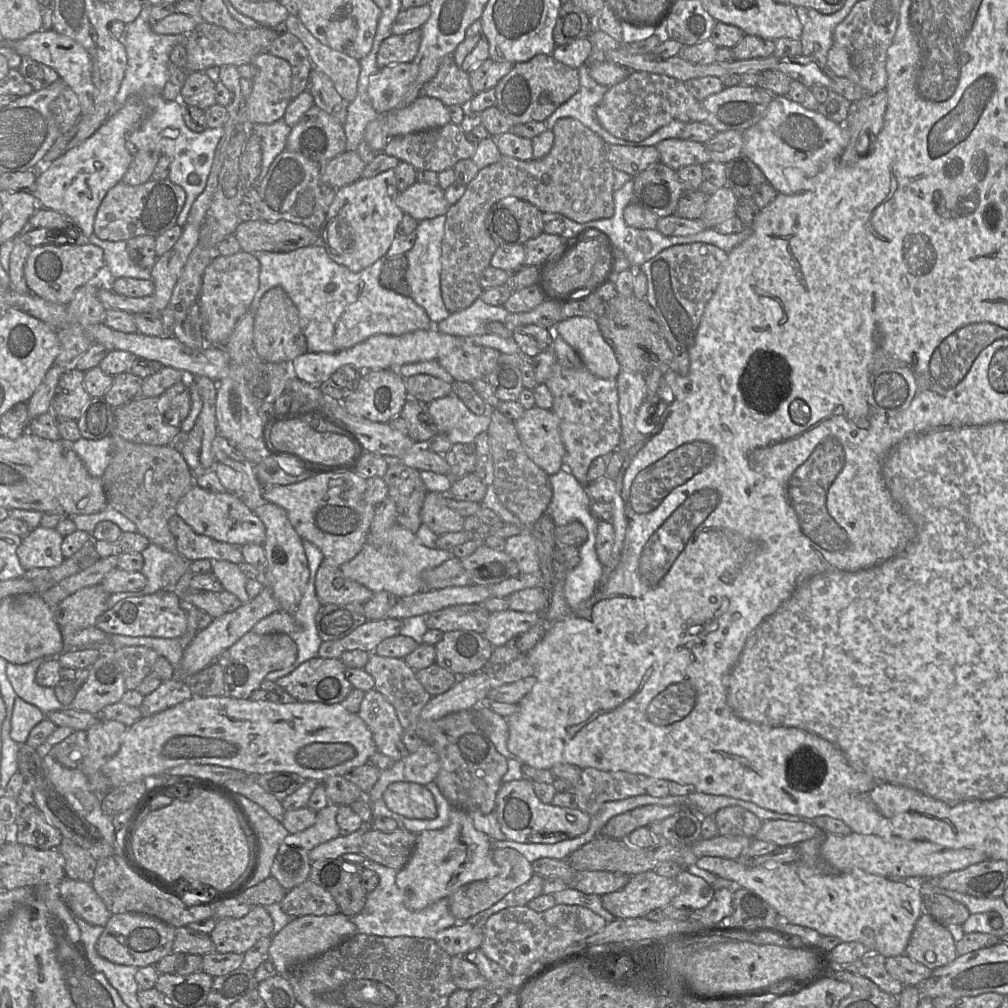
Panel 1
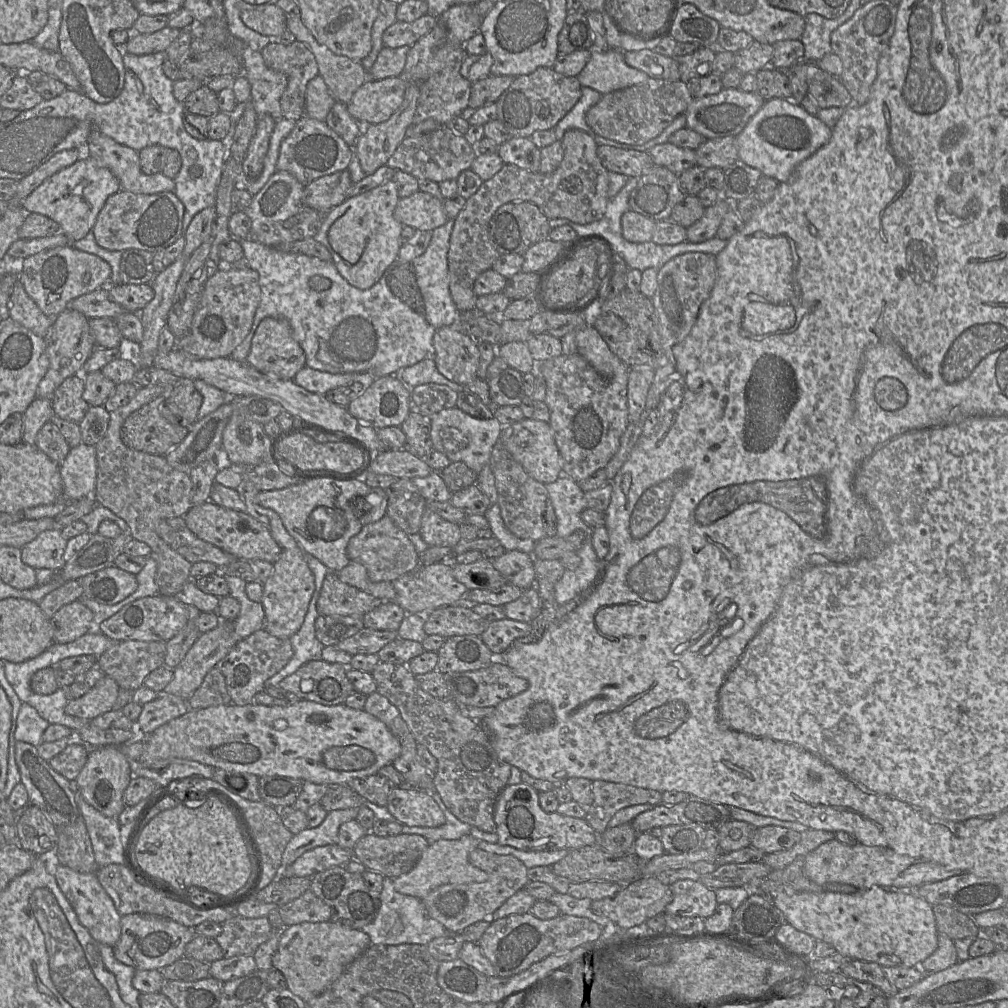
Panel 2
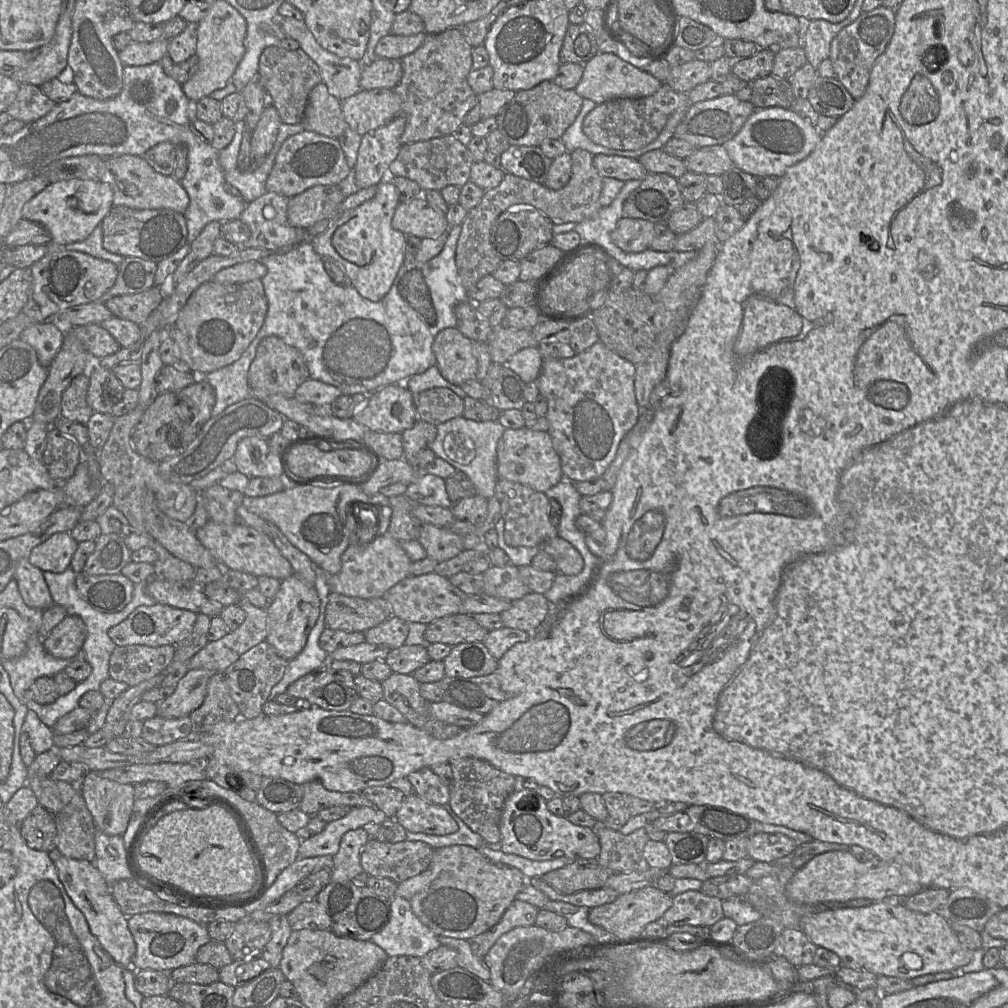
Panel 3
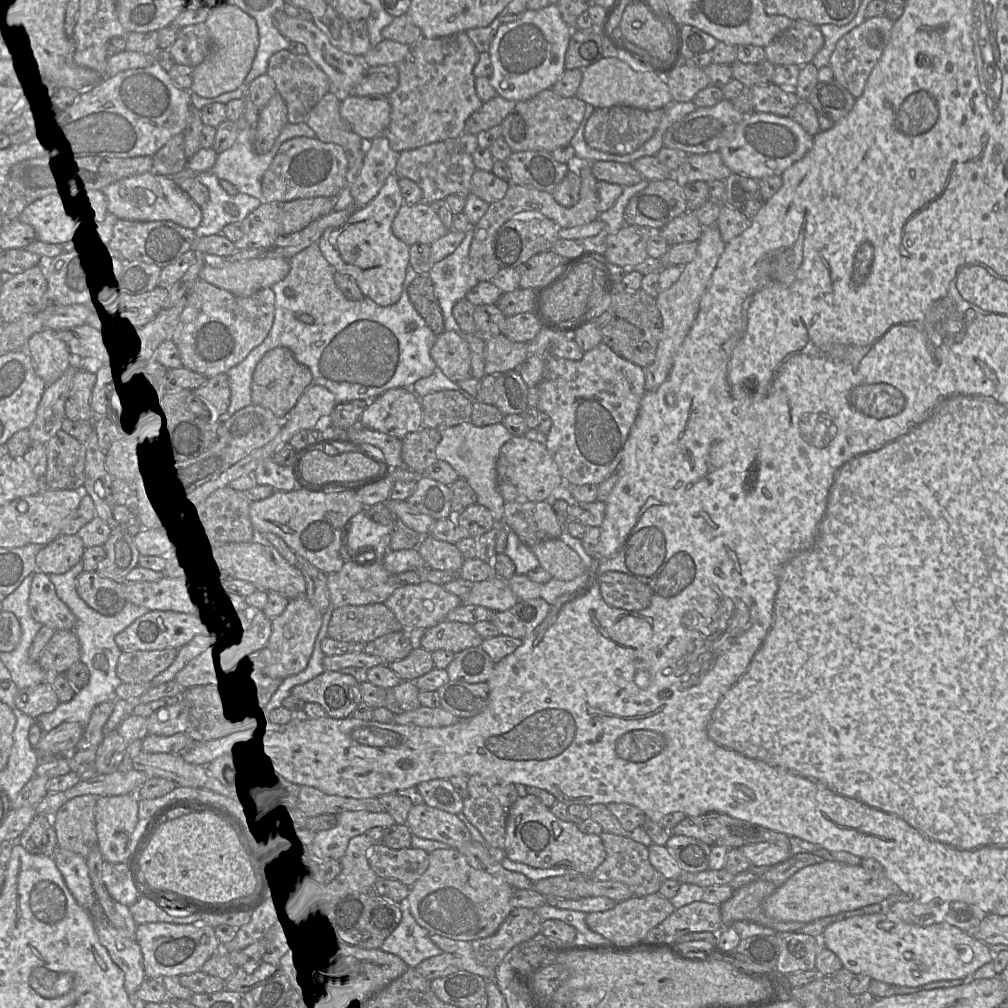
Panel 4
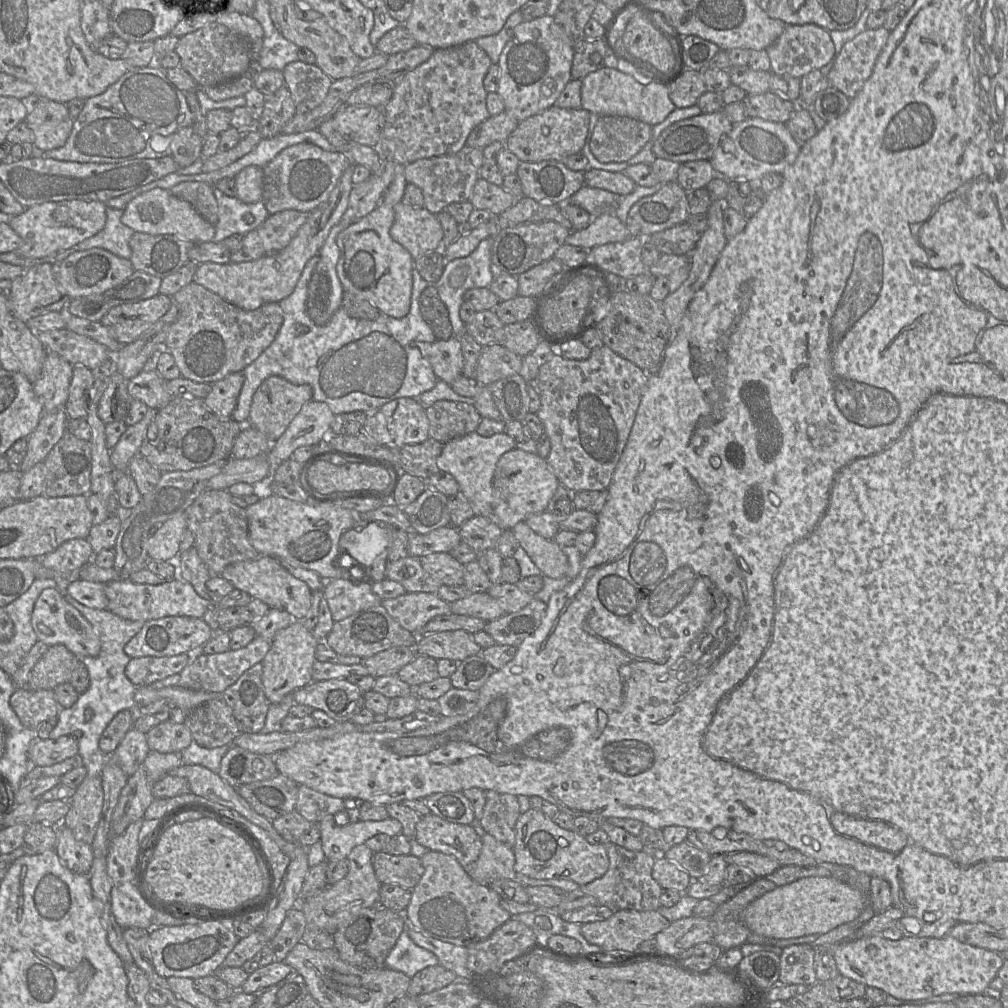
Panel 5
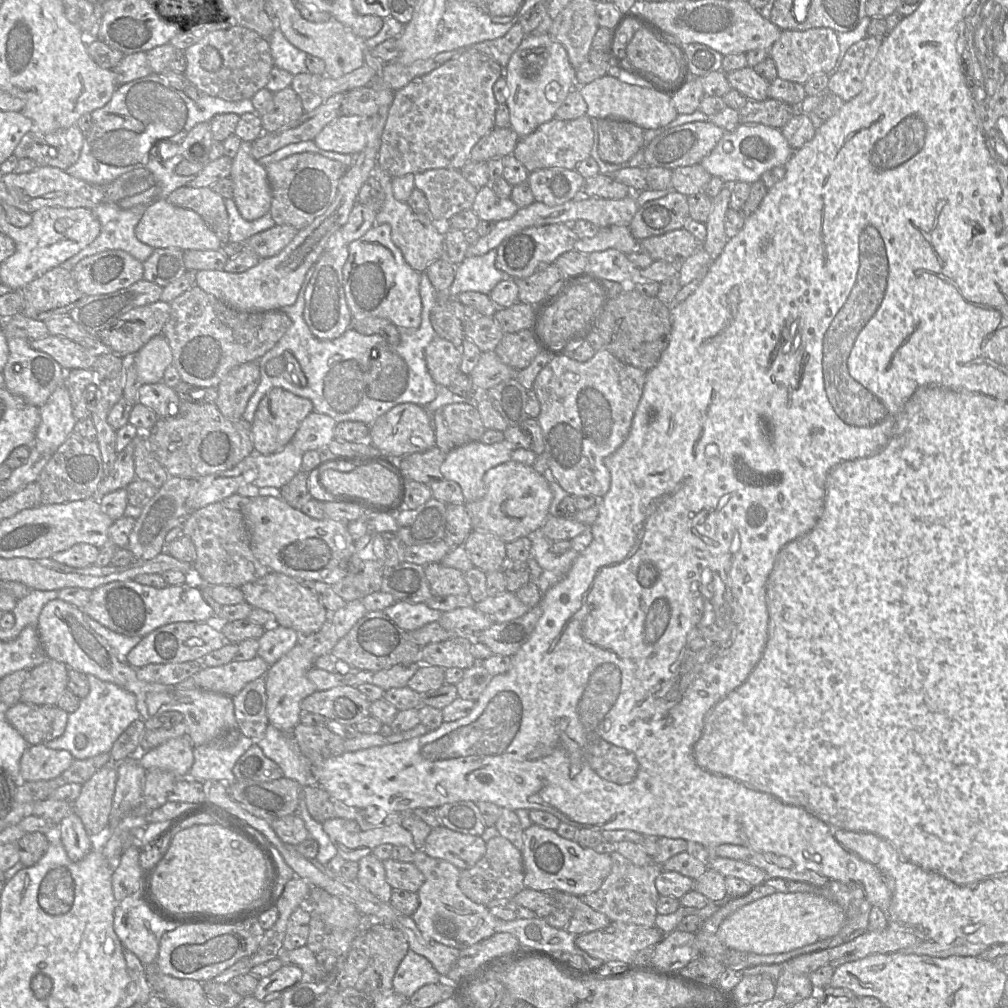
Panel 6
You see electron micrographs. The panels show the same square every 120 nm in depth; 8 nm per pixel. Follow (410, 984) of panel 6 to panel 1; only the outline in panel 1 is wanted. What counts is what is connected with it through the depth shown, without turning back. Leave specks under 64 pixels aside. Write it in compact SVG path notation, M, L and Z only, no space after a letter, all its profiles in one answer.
M367 858L362 863L362 867L376 872L379 883L373 891L367 893L362 911L350 918L359 933L381 937L409 936L434 939L438 931L449 928L458 922L449 910L448 898L437 900L422 910L411 911L404 905L403 894L396 885L396 870Z

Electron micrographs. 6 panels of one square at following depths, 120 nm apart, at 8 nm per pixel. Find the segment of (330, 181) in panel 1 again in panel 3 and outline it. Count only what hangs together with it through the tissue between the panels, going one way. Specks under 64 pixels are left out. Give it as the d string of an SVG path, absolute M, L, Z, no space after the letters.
M317 185L288 200L288 223L308 230L316 222L332 215L344 200L339 185Z

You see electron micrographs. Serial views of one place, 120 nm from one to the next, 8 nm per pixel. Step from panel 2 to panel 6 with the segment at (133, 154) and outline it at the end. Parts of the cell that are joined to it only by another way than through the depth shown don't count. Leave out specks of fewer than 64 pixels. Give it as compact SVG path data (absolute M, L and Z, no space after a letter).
M157 199L149 204L135 228L136 237L152 248L175 247L186 250L220 250L222 243L202 217L193 210L170 204L167 199Z

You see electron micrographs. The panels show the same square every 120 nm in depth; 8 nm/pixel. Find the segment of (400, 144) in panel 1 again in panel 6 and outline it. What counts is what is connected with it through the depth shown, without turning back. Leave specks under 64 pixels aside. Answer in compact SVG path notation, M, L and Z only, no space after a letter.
M431 169L414 175L415 188L422 191L429 204L428 214L439 225L448 223L452 216L472 209L478 189L469 183L456 169Z

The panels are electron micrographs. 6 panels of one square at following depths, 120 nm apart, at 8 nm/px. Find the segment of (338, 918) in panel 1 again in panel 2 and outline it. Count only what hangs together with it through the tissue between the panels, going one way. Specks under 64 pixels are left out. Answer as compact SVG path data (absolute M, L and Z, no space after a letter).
M339 921L302 922L282 930L272 965L285 977L287 988L307 1003L325 991L371 944L369 936L362 930Z

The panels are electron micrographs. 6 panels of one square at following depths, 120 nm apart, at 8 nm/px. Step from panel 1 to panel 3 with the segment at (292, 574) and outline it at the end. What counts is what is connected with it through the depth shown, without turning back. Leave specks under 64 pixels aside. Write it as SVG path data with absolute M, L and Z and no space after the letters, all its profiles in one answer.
M293 574L281 581L279 591L268 602L265 610L267 613L266 641L283 659L292 660L303 650L318 618L319 598L314 586Z

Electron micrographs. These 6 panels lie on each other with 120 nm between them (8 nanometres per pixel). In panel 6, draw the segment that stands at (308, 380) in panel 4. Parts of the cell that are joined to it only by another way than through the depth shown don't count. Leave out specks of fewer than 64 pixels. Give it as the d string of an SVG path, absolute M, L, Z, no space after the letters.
M272 388L260 400L254 415L252 441L254 452L269 455L282 450L291 442L301 422L314 411L311 400L297 396L283 388Z

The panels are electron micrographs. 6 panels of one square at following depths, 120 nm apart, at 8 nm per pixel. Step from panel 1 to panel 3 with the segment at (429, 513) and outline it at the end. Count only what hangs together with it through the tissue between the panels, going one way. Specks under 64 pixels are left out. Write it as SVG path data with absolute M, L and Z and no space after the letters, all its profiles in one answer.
M422 524L418 541L427 556L438 563L457 556L464 549L461 536L433 524Z

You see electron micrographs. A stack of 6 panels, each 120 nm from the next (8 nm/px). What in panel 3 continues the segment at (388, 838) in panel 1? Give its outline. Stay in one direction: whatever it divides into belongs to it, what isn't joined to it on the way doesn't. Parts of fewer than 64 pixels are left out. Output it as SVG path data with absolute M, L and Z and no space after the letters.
M369 838L360 852L360 864L369 876L389 878L399 884L425 871L431 862L434 849L425 842L404 840L397 843L380 842Z

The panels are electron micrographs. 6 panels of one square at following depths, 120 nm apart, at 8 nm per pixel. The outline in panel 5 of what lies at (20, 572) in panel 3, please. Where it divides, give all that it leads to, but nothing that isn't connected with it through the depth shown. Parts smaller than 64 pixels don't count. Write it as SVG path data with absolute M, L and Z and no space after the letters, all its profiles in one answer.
M57 588L44 589L37 598L31 624L36 633L37 641L48 647L61 644L72 652L79 660L84 657L96 657L101 650L101 642L91 624L80 612L69 604Z

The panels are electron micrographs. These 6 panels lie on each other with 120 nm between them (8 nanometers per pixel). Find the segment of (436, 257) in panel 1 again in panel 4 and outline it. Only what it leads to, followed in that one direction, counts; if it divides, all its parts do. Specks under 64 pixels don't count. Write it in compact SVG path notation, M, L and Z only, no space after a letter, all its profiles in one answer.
M472 227L469 232L465 232L459 247L443 260L434 263L428 273L443 312L445 331L461 332L453 316L453 307L479 283L469 263L471 241Z

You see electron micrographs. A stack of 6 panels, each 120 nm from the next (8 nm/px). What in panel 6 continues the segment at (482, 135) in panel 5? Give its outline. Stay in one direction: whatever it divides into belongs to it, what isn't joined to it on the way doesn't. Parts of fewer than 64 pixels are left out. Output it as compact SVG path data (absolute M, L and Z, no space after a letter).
M495 127L473 147L470 161L488 162L494 158L513 155L518 141L519 137L511 127Z

